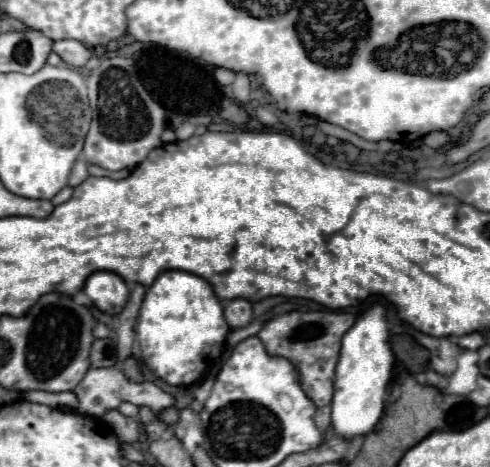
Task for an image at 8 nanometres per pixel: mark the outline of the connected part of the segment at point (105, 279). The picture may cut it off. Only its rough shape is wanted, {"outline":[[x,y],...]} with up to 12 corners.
{"outline":[[110,271],[88,277],[84,293],[108,315],[128,301],[128,285]]}

